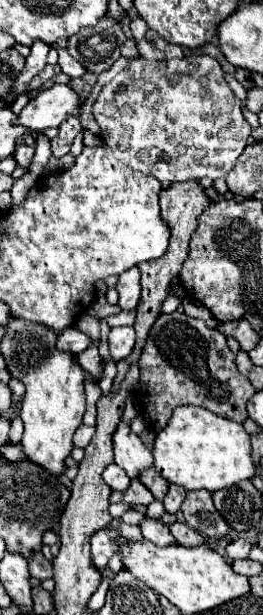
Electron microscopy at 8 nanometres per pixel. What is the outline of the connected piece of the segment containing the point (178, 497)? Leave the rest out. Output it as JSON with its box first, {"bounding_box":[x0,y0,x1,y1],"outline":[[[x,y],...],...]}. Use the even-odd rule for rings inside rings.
{"bounding_box":[163,485,187,513],"outline":[[[171,485],[171,487],[169,487],[169,493],[167,493],[167,497],[163,499],[165,511],[167,511],[167,513],[177,513],[177,511],[181,509],[181,503],[183,503],[185,495],[187,495],[187,491],[185,491],[183,487]]]}

